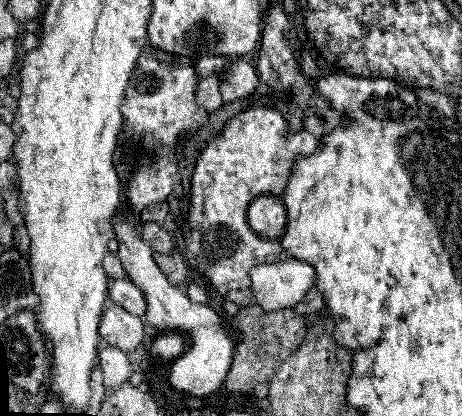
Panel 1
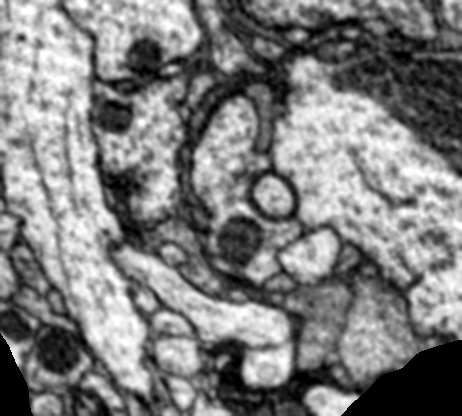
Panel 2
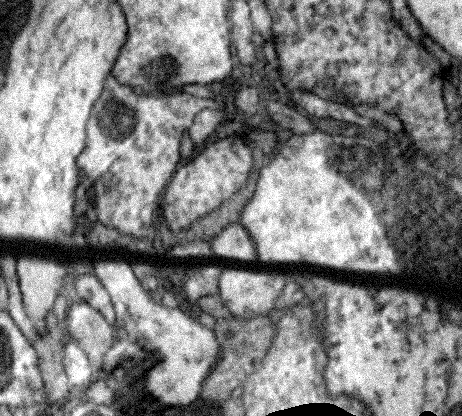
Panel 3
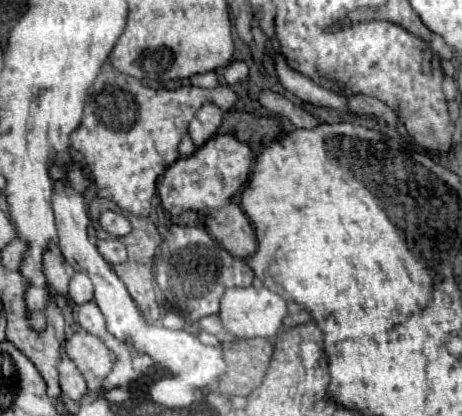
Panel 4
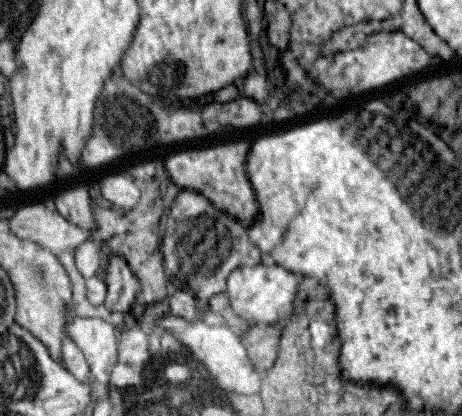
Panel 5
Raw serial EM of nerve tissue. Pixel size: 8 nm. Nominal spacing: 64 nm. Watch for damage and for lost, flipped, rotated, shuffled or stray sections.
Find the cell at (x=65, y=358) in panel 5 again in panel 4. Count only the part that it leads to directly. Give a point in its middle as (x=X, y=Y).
(x=74, y=387)

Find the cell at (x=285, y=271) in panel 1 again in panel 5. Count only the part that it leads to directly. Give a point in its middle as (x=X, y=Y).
(x=263, y=296)

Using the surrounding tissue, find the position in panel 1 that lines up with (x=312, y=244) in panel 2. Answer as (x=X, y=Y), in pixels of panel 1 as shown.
(x=286, y=276)

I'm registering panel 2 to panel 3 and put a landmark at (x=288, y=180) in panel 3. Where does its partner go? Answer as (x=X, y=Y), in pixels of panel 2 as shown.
(x=298, y=117)

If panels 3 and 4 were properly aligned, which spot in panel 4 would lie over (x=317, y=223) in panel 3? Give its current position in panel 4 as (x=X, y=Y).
(x=317, y=207)

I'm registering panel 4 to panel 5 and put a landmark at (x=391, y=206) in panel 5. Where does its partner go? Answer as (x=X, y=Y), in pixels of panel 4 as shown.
(x=384, y=231)

